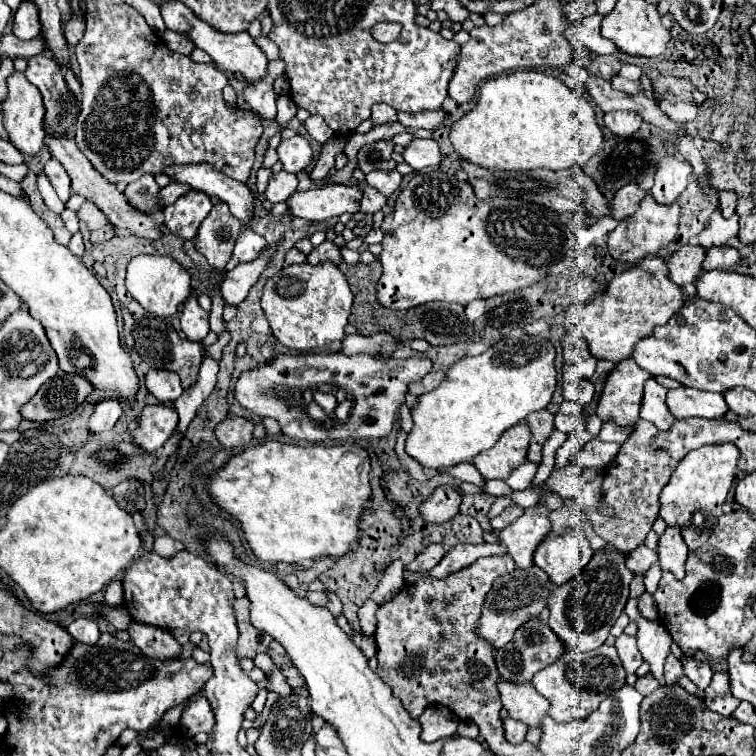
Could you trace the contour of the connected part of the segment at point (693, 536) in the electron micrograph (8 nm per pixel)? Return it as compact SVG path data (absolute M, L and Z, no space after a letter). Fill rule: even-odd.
M735 444L701 446L697 450L691 450L679 462L677 470L671 474L669 484L663 488L659 516L667 522L667 526L681 528L689 550L699 548L707 540L709 532L713 530L713 524L717 524L719 516L723 514L721 506L733 484L737 460L739 460L739 452Z

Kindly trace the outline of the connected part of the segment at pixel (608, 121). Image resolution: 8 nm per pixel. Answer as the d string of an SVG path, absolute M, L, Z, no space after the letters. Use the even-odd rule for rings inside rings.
M607 112L605 114L605 126L621 138L629 138L633 136L639 126L641 126L641 116L637 116L637 112Z

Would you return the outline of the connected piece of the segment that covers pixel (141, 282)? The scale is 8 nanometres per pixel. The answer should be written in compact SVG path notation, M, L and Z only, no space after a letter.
M139 254L127 266L127 290L151 314L167 318L177 312L177 306L189 296L191 274L171 256Z

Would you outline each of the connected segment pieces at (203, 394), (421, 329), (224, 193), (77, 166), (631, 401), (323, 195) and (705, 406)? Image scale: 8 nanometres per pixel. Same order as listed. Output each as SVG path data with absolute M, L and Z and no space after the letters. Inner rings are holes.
M205 356L203 364L201 364L201 370L199 370L199 376L197 376L197 382L191 384L187 390L183 390L183 394L173 404L177 414L179 414L181 434L185 434L185 430L187 430L189 422L193 420L197 408L215 388L215 380L217 380L217 362Z
M379 260L373 264L363 264L357 262L353 266L341 262L339 270L345 274L349 288L353 292L353 306L351 306L351 316L349 324L357 328L359 334L369 336L377 332L387 332L391 334L397 342L409 342L415 338L427 340L431 346L447 346L455 342L469 342L473 338L473 324L465 316L465 308L461 304L449 304L449 302L427 302L423 306L411 308L411 310L389 310L381 304L377 304L375 298L375 284L381 278L381 264Z
M173 164L163 170L173 182L187 184L191 188L203 190L209 196L219 196L233 216L241 220L243 226L251 224L253 220L253 196L247 184L237 182L223 172L217 172L211 164Z
M45 132L45 144L47 144L51 156L53 156L55 160L59 160L61 166L67 170L67 174L69 174L69 178L71 178L71 188L73 188L73 192L85 196L87 200L91 200L91 202L111 220L111 224L113 224L115 228L125 228L125 230L129 230L133 236L149 238L149 240L157 240L157 238L163 236L161 226L155 224L155 218L153 218L151 214L145 214L145 212L133 208L133 206L129 204L129 200L125 200L127 196L123 194L123 190L119 190L117 184L109 182L109 180L103 178L103 176L93 168L89 160L85 158L85 154L79 150L73 132L67 132L65 136L63 136L63 134Z
M633 356L623 358L621 362L615 364L615 368L607 374L605 384L603 384L603 392L599 396L595 414L605 422L611 420L619 426L633 426L639 418L639 406L641 406L641 392L643 392L643 384L651 374L645 372L641 366L635 364Z
M327 184L327 186L311 186L305 192L295 192L287 200L287 208L293 216L321 222L343 212L355 214L359 212L361 190L355 184Z
M679 386L667 392L667 408L677 420L689 418L689 416L713 418L729 412L723 394L703 392L687 386Z

